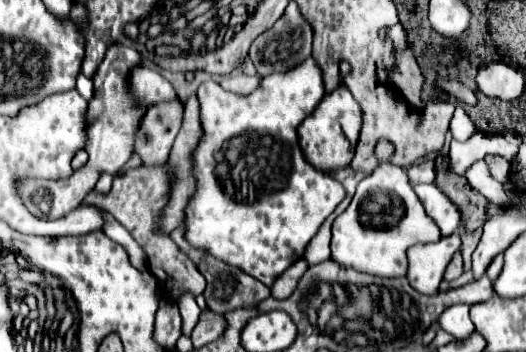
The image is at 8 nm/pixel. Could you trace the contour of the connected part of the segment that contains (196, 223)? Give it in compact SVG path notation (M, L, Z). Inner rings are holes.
M306 58L306 62L294 66L294 70L286 70L286 72L270 74L270 76L262 78L260 84L258 84L258 88L256 88L252 94L248 94L248 96L236 96L236 94L224 90L220 84L216 84L216 82L204 82L204 84L198 88L198 100L200 100L200 108L202 108L204 138L202 138L200 146L196 148L196 152L194 152L194 160L196 160L194 172L196 172L196 178L198 178L198 188L196 188L196 194L192 196L188 208L186 208L186 220L184 220L184 224L186 224L186 228L188 228L186 238L188 238L188 242L190 242L192 246L204 248L204 250L208 250L210 254L214 254L216 258L220 258L220 260L224 260L224 262L228 262L228 264L232 264L232 266L242 268L246 274L250 274L252 278L264 282L266 286L272 286L272 282L274 282L286 268L290 268L298 258L302 258L302 254L304 254L308 242L310 242L310 240L314 238L314 234L318 232L318 226L322 226L322 222L334 212L334 208L336 208L336 206L344 200L344 196L346 196L346 188L344 188L338 180L334 180L334 178L330 176L330 172L322 172L322 170L314 168L310 162L306 162L306 158L304 158L304 154L302 154L302 150L300 150L300 146L298 146L298 134L296 134L296 130L298 130L298 126L302 124L302 120L304 120L308 114L314 112L314 108L320 104L322 98L324 98L322 70L320 70L320 66L318 66L318 62L316 62L314 58ZM242 136L246 138L246 144L238 146L238 142L234 142L236 146L234 146L232 154L230 154L228 158L218 158L218 154L222 152L222 148L224 148L226 142L230 142L230 140L234 140L234 138L242 138Z

